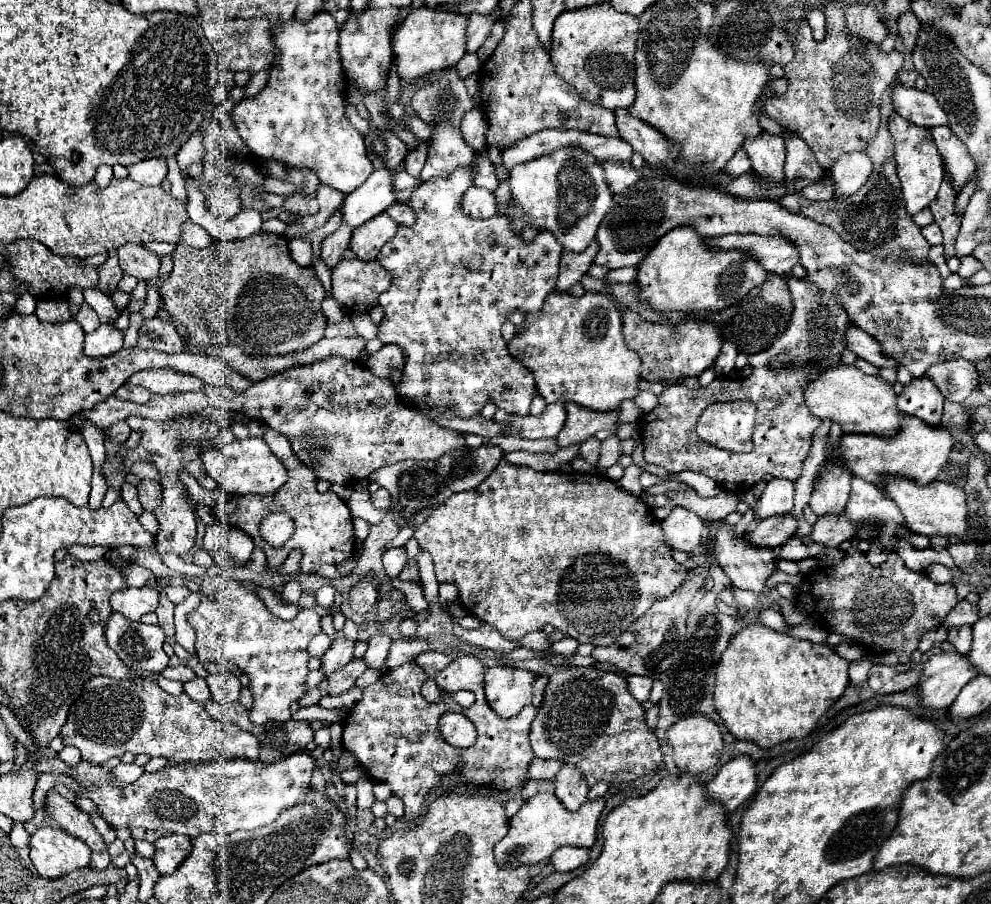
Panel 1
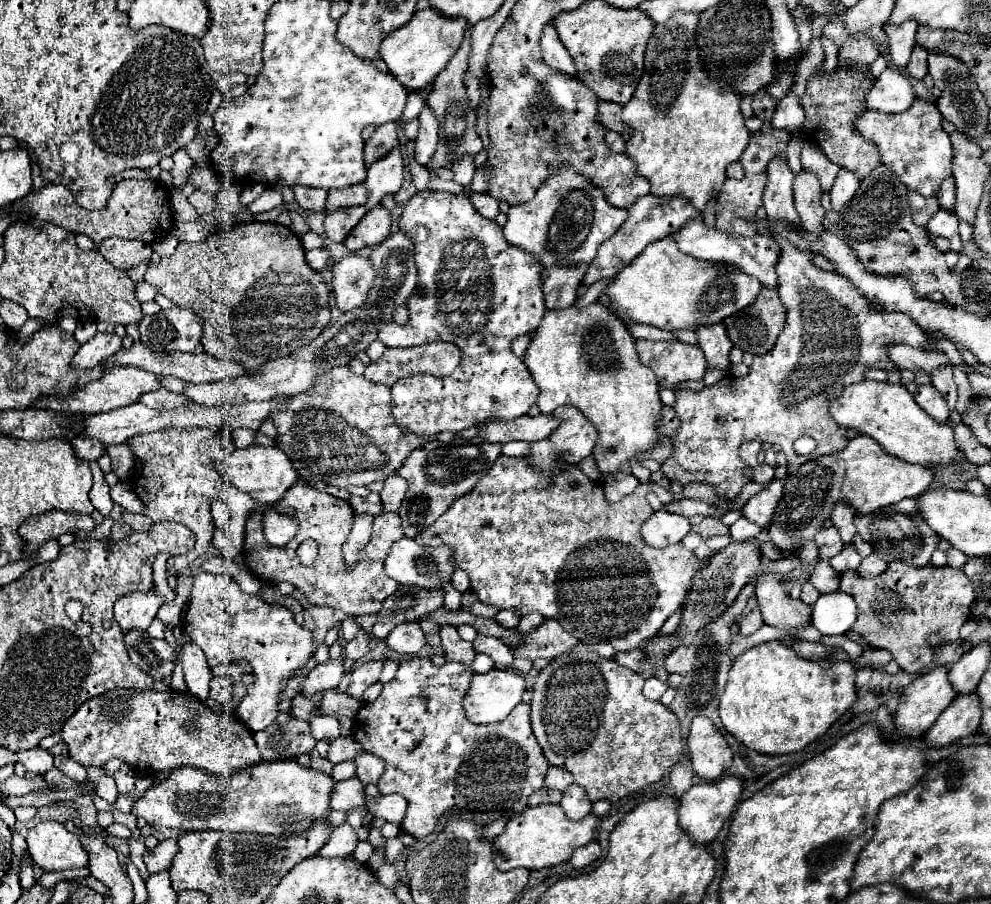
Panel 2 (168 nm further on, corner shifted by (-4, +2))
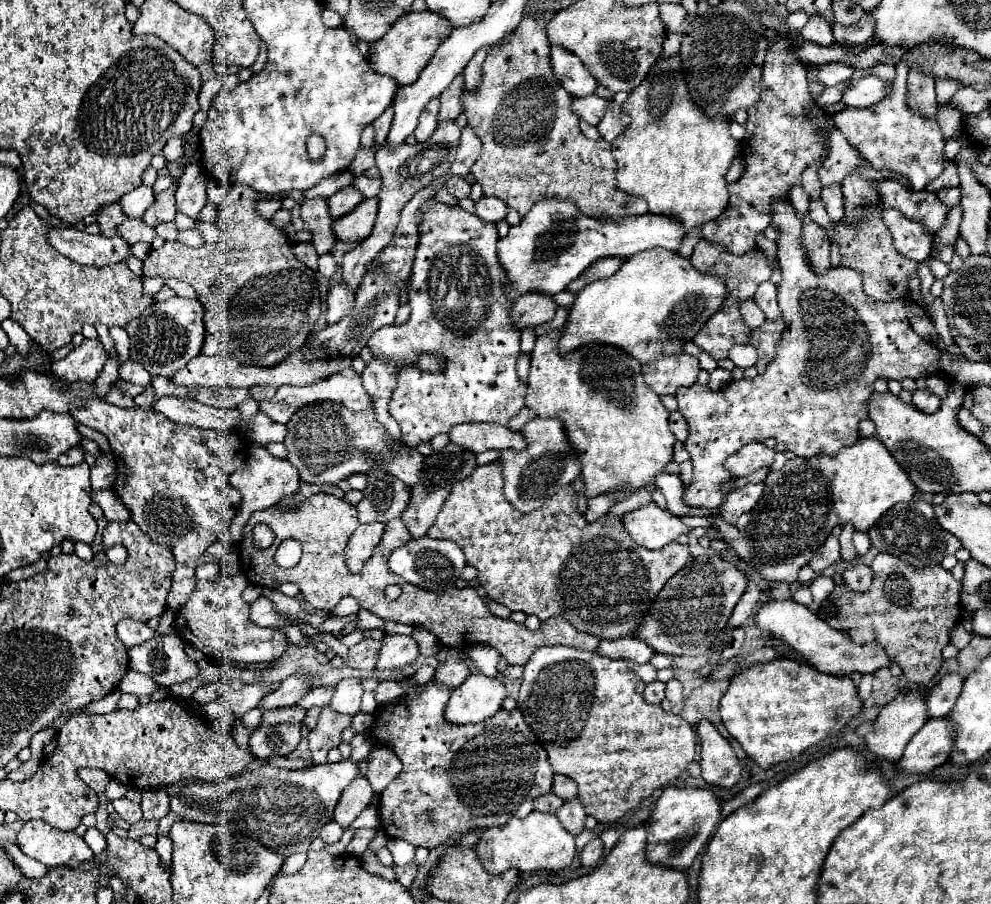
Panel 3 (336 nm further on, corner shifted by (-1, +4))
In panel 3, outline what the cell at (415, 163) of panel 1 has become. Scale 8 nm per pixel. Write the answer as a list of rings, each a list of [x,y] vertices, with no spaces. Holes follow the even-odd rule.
[[[438,100],[428,102],[428,106],[424,108],[424,112],[420,116],[418,128],[414,130],[416,142],[426,142],[432,136],[432,132],[436,130],[436,122],[438,122],[438,110],[440,110],[440,102]]]

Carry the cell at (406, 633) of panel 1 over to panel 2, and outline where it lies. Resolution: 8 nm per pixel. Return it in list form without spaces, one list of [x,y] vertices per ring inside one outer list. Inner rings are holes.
[[[407,622],[395,626],[385,638],[387,646],[399,654],[417,654],[425,646],[423,630],[417,622]]]

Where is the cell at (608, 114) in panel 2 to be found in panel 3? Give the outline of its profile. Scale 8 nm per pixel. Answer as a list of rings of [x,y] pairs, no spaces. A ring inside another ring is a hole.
[[[590,94],[588,98],[574,98],[574,110],[576,110],[576,114],[582,120],[586,120],[588,124],[592,124],[592,126],[598,126],[598,122],[606,114],[608,104],[610,104],[608,100],[600,98],[600,96],[594,96],[594,94]]]

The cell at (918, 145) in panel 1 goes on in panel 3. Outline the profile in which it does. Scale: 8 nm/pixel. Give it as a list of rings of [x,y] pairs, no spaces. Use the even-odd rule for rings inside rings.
[[[900,60],[896,64],[896,80],[892,98],[884,98],[884,102],[878,102],[870,108],[844,108],[842,112],[834,114],[834,122],[844,134],[844,138],[854,146],[862,156],[872,164],[874,170],[886,170],[900,174],[908,180],[912,190],[924,190],[928,182],[940,176],[940,170],[946,168],[948,160],[944,158],[944,144],[946,138],[936,124],[934,118],[918,116],[910,110],[906,104],[908,98],[908,64]]]

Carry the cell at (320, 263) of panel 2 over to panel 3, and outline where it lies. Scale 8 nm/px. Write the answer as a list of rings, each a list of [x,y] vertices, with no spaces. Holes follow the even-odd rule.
[[[324,254],[324,256],[320,256],[320,260],[318,260],[318,270],[320,270],[320,274],[322,274],[322,276],[332,278],[332,276],[334,276],[334,272],[336,272],[334,256],[332,256],[332,254]]]

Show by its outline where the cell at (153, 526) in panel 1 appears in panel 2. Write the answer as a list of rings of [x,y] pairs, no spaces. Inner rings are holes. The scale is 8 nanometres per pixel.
[[[123,482],[111,486],[111,498],[113,498],[115,504],[123,506],[123,508],[129,510],[129,512],[141,512],[141,510],[143,510],[141,500],[139,500],[137,496],[133,496],[133,492],[131,492],[129,488],[125,488]]]

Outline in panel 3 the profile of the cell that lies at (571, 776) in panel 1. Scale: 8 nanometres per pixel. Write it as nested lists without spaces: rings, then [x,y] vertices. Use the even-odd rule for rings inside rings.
[[[570,798],[562,804],[562,808],[556,812],[556,816],[560,818],[562,826],[568,828],[568,832],[572,834],[580,834],[584,830],[584,820],[586,820],[586,812],[584,806],[580,802],[580,798]]]

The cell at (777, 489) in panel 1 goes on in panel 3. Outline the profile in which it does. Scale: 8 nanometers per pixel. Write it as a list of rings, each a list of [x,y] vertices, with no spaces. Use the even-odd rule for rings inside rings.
[[[746,484],[738,490],[732,490],[724,500],[724,506],[720,506],[724,520],[734,524],[734,520],[738,520],[744,512],[750,512],[756,506],[756,502],[762,498],[762,492],[764,484]]]

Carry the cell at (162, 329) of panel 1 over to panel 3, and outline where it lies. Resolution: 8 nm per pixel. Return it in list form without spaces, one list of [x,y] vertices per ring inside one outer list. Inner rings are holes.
[[[174,292],[172,298],[164,302],[154,302],[148,306],[140,318],[126,326],[130,336],[130,358],[140,362],[152,376],[172,376],[176,370],[184,368],[188,360],[200,354],[204,344],[204,308],[198,298],[180,298]]]

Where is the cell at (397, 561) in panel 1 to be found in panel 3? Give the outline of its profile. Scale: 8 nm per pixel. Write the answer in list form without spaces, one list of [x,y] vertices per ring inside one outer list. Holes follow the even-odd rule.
[[[410,538],[406,544],[402,544],[400,548],[396,548],[390,558],[388,558],[388,568],[402,576],[406,582],[424,588],[424,590],[432,590],[432,592],[444,592],[448,588],[452,588],[458,580],[460,574],[466,566],[464,554],[462,550],[452,542],[452,540],[436,540],[436,538]]]

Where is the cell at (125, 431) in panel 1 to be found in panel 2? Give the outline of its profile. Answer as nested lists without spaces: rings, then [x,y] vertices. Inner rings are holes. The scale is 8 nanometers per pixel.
[[[75,436],[73,440],[69,440],[71,446],[73,446],[73,452],[77,458],[81,460],[97,460],[103,452],[105,452],[105,446],[97,440],[89,440],[89,438],[83,438],[83,436]]]

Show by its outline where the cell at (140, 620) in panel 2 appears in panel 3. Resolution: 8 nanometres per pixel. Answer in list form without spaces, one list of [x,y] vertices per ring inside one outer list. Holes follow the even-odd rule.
[[[124,618],[116,624],[116,634],[124,642],[126,648],[138,646],[140,642],[146,642],[154,636],[158,636],[146,622],[140,622],[136,618]]]

